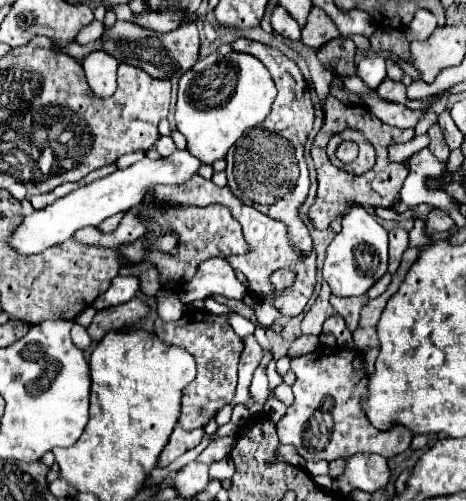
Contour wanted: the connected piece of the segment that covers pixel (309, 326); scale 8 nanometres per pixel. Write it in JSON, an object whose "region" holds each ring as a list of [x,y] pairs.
{"region":[[[323,281],[316,302],[310,306],[310,310],[306,312],[306,316],[304,316],[304,320],[302,320],[302,334],[320,336],[324,320],[336,314],[336,311],[330,304],[330,294],[332,294],[330,287]]]}

